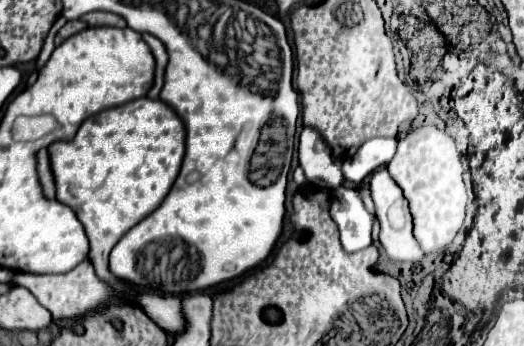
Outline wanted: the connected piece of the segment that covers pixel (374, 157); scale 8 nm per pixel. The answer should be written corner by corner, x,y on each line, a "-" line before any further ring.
377,138
377,142
367,140
352,159
342,163
345,179
359,184
375,168
389,164
391,156
383,156
383,154
385,152
391,154
391,150
397,150
397,138

